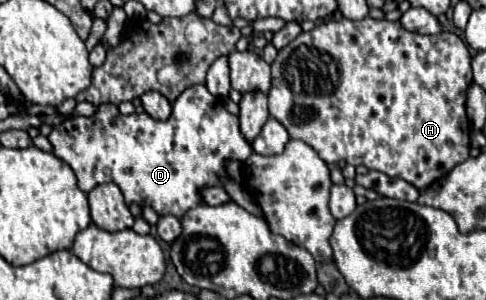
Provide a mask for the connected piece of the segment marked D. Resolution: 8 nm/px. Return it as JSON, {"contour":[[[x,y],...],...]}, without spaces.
{"contour":[[[205,85],[187,87],[175,103],[167,121],[155,121],[147,113],[121,115],[115,105],[101,105],[93,117],[69,117],[61,125],[55,125],[49,133],[53,153],[63,159],[77,175],[79,189],[89,193],[101,183],[115,183],[127,203],[151,205],[157,213],[169,213],[181,219],[189,209],[201,201],[199,189],[205,185],[217,185],[217,177],[225,175],[225,161],[245,161],[253,147],[243,139],[239,131],[239,119],[225,109],[223,99],[213,97]]]}

